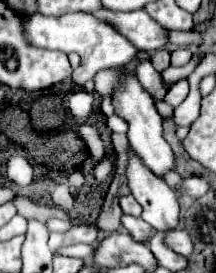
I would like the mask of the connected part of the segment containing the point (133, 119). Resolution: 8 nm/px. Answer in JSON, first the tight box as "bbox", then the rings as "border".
{"bbox":[112,67,174,177],"border":[[[116,67],[116,71],[120,73],[120,85],[114,89],[114,95],[112,95],[114,111],[116,111],[116,115],[120,115],[128,123],[130,147],[140,155],[140,159],[146,163],[146,167],[152,169],[152,173],[162,177],[168,169],[174,167],[172,149],[162,137],[162,117],[156,111],[152,95],[140,85],[136,73],[126,73],[124,67]]]}

